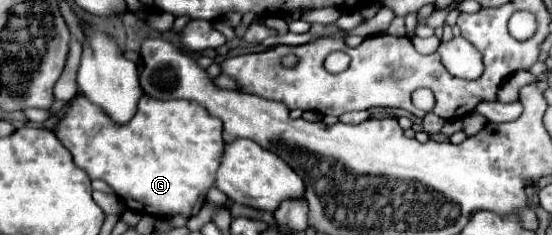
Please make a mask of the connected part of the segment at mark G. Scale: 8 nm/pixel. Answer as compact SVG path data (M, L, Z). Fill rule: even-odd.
M147 95L141 97L135 117L125 125L115 125L97 105L87 97L73 99L63 121L55 129L61 143L73 153L73 161L81 167L89 179L103 179L115 189L127 209L151 217L191 217L197 199L207 197L207 191L215 185L215 173L225 149L221 139L221 121L211 117L199 103L193 101L157 101Z

